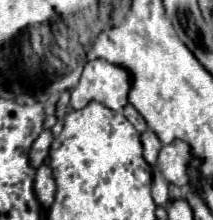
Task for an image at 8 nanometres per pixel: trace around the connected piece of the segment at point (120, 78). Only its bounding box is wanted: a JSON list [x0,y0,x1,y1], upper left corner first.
[84,60,130,106]

